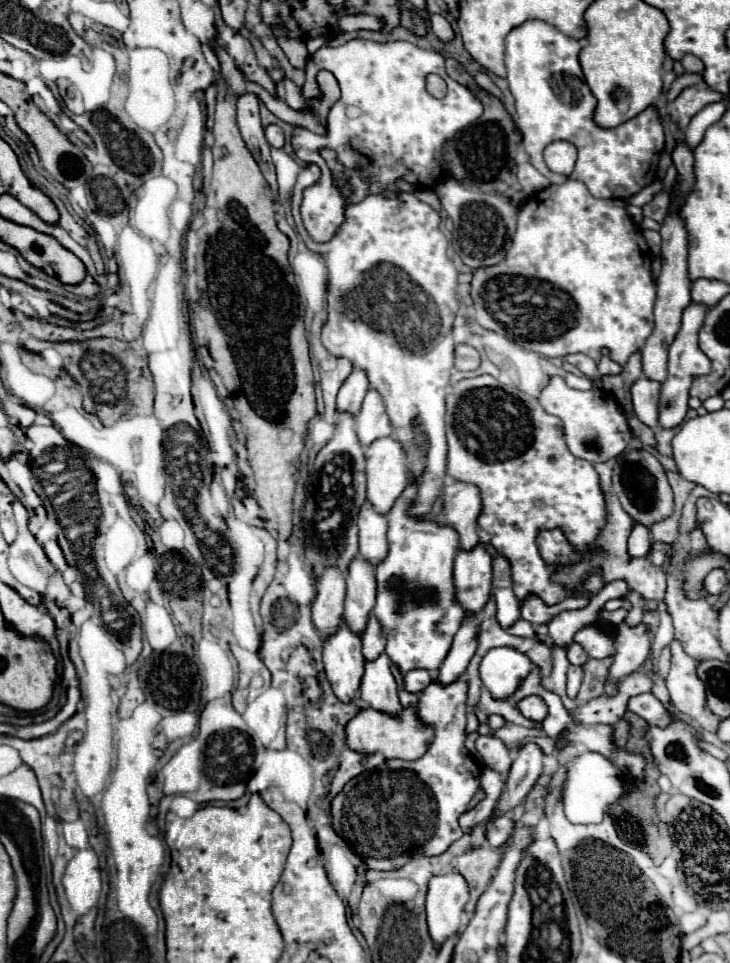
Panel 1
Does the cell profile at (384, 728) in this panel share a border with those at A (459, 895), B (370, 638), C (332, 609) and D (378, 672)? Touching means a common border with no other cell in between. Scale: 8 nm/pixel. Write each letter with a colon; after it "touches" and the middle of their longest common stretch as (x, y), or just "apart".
A: apart
B: apart
C: apart
D: touches (384, 711)

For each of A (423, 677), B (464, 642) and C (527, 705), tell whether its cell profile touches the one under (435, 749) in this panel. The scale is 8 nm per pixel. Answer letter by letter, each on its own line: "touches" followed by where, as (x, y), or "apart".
A: touches (427, 686)
B: touches (446, 685)
C: apart

